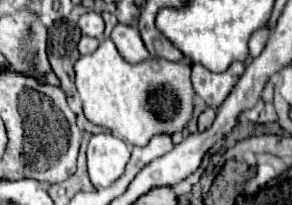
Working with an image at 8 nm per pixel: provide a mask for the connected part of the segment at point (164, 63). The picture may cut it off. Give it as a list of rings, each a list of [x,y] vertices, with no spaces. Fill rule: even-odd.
[[[105,38],[93,54],[81,56],[77,60],[75,86],[81,96],[87,120],[111,130],[111,134],[115,134],[117,138],[121,138],[133,146],[145,146],[157,134],[173,136],[175,132],[183,132],[193,118],[195,90],[191,84],[191,66],[189,64],[169,62],[165,58],[147,58],[145,62],[129,64],[117,52],[111,38]]]

